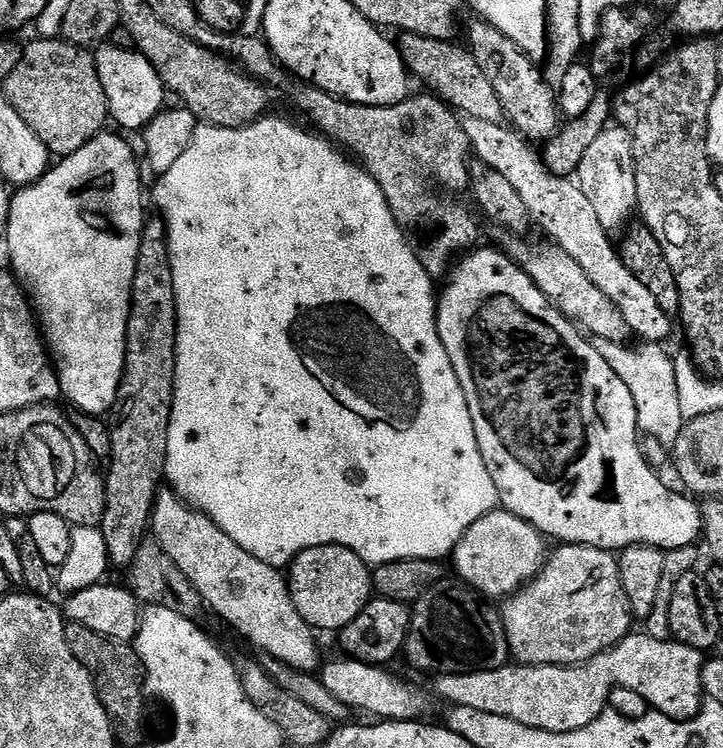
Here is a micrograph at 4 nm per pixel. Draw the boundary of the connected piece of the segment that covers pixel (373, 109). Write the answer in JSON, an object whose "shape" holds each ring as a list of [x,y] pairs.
{"shape":[[[296,82],[293,85],[292,100],[296,103],[297,110],[304,112],[305,118],[317,128],[313,129],[321,137],[343,149],[349,157],[357,161],[360,159],[363,171],[376,179],[385,205],[392,211],[392,219],[400,228],[403,239],[416,251],[416,262],[422,266],[425,277],[447,277],[454,261],[473,251],[481,243],[480,228],[472,217],[473,209],[468,209],[462,201],[440,192],[443,188],[448,192],[469,191],[470,145],[463,119],[435,94],[412,94],[407,100],[390,106],[362,106],[351,104],[349,100],[338,100],[334,94],[314,87],[311,82]]]}

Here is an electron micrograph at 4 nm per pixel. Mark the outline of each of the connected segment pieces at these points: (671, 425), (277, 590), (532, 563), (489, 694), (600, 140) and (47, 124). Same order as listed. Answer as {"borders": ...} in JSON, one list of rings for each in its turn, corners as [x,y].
{"borders":[[[[591,336],[589,340],[594,350],[629,387],[634,397],[637,429],[644,436],[656,438],[670,450],[677,444],[678,435],[686,423],[680,409],[673,357],[666,354],[666,348],[661,344],[642,342],[632,347],[631,344],[611,342],[597,336]]],[[[164,490],[157,495],[156,505],[152,508],[152,519],[150,521],[150,532],[151,535],[156,539],[157,542],[162,546],[162,550],[166,550],[166,554],[170,554],[170,558],[174,558],[174,562],[178,565],[178,570],[182,570],[182,574],[186,574],[186,578],[190,578],[190,582],[194,582],[194,586],[198,590],[198,594],[202,594],[205,605],[209,609],[212,608],[237,632],[238,635],[242,636],[244,639],[249,640],[256,648],[261,648],[267,657],[274,660],[281,660],[286,662],[290,666],[294,666],[298,670],[303,672],[315,673],[317,669],[321,667],[322,659],[320,660],[320,648],[316,645],[317,633],[308,625],[306,621],[302,618],[302,614],[298,614],[298,610],[294,606],[294,598],[288,592],[288,581],[286,579],[285,573],[274,567],[267,560],[259,560],[256,557],[256,553],[247,552],[242,550],[242,546],[238,542],[234,542],[234,538],[230,534],[226,534],[224,529],[217,526],[214,520],[208,517],[206,512],[197,512],[195,508],[184,503],[181,497],[177,496],[175,491]]],[[[493,510],[478,518],[478,522],[474,522],[474,526],[470,526],[466,534],[462,534],[450,554],[450,560],[461,576],[457,577],[481,596],[510,598],[524,585],[535,580],[544,568],[544,544],[545,537],[534,526],[530,526],[530,522],[503,510]]],[[[630,634],[621,644],[615,644],[609,652],[598,654],[590,662],[585,664],[575,664],[574,666],[530,666],[529,664],[509,663],[507,666],[498,670],[490,670],[489,672],[471,672],[470,674],[450,674],[449,676],[436,676],[436,692],[444,700],[449,700],[448,704],[452,706],[470,706],[474,710],[482,710],[486,714],[498,714],[502,718],[510,718],[514,722],[522,722],[522,726],[530,726],[538,730],[546,730],[547,732],[569,732],[570,730],[582,730],[582,726],[590,726],[590,722],[594,722],[594,718],[598,718],[609,707],[611,692],[618,687],[625,687],[626,690],[634,690],[637,694],[642,694],[648,703],[649,709],[655,710],[669,716],[675,720],[693,720],[702,707],[702,689],[700,682],[700,674],[703,670],[706,656],[701,649],[691,648],[685,644],[677,644],[675,640],[659,640],[650,637],[647,634]]],[[[619,126],[605,128],[602,134],[598,134],[590,150],[586,150],[586,155],[575,170],[574,179],[580,185],[582,194],[586,194],[592,209],[598,213],[598,222],[602,222],[606,231],[609,234],[616,234],[620,227],[623,229],[629,223],[627,220],[637,211],[638,182],[632,133]]],[[[36,38],[33,44],[25,43],[23,49],[22,62],[18,62],[17,69],[3,81],[2,90],[14,108],[26,114],[28,123],[38,126],[40,137],[51,155],[63,158],[74,154],[83,144],[105,131],[107,124],[104,123],[110,120],[106,90],[102,90],[102,82],[98,82],[95,55],[63,38]]]]}

